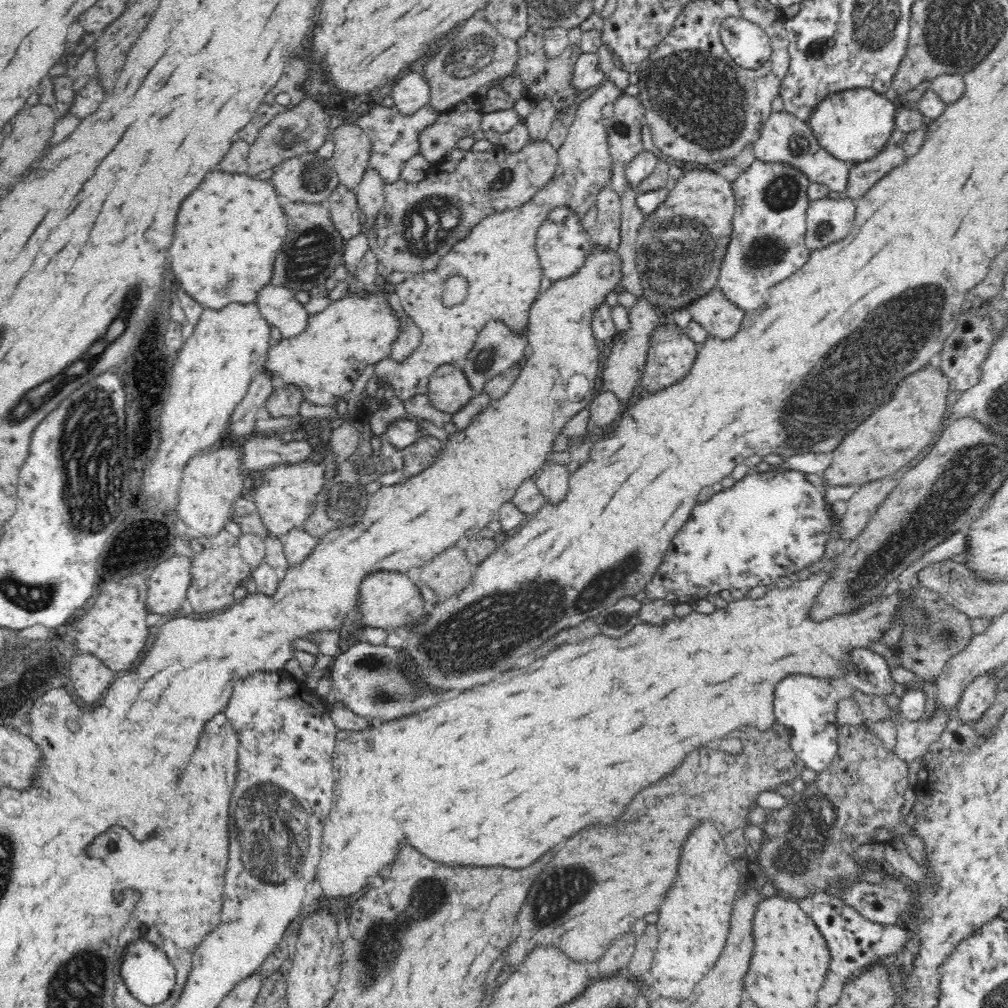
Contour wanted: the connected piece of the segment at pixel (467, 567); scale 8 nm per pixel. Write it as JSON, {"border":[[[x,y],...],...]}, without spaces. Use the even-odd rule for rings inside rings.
{"border":[[[454,545],[415,573],[422,585],[433,590],[440,599],[459,593],[470,584],[474,566],[462,548]]]}

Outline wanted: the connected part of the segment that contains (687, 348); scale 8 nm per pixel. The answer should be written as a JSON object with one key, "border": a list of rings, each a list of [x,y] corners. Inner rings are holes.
{"border":[[[666,318],[653,330],[648,346],[646,364],[642,372],[641,384],[648,392],[656,392],[672,386],[690,372],[696,360],[696,343],[685,333],[683,328]]]}

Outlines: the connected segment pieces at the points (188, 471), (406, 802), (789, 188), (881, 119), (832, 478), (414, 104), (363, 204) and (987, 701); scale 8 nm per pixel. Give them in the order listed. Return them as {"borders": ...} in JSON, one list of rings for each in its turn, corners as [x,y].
{"borders":[[[[234,443],[232,448],[217,447],[198,452],[184,467],[180,488],[180,504],[178,516],[202,534],[216,534],[223,532],[224,526],[232,518],[234,504],[249,486],[246,473],[240,465],[240,446]]],[[[821,570],[810,574],[805,580],[793,581],[789,587],[775,587],[756,600],[744,597],[742,600],[730,602],[726,608],[716,610],[712,614],[692,612],[682,618],[670,618],[664,626],[636,621],[620,638],[604,636],[602,632],[594,638],[584,640],[582,644],[564,644],[550,652],[546,658],[538,658],[534,664],[518,670],[510,670],[502,674],[500,680],[488,682],[484,686],[476,686],[468,692],[458,694],[452,700],[444,700],[434,708],[424,709],[420,714],[408,714],[402,718],[382,723],[379,727],[362,731],[337,729],[333,768],[335,771],[334,808],[330,812],[324,826],[322,836],[322,860],[316,866],[318,882],[324,888],[322,898],[332,900],[338,896],[348,896],[364,888],[368,876],[378,876],[386,864],[390,864],[398,852],[400,842],[414,844],[424,856],[440,862],[448,862],[452,866],[460,864],[478,864],[478,866],[510,866],[524,868],[546,854],[552,846],[556,846],[562,838],[568,838],[592,824],[612,824],[622,818],[626,806],[634,800],[634,796],[648,788],[650,784],[672,774],[686,758],[686,752],[696,750],[712,740],[720,740],[742,726],[756,726],[758,730],[768,730],[774,720],[774,690],[776,684],[790,674],[808,674],[816,678],[839,679],[846,674],[846,660],[852,648],[868,649],[873,642],[882,641],[884,633],[894,624],[896,612],[902,610],[902,622],[905,630],[910,627],[914,631],[922,631],[931,624],[928,613],[912,606],[912,598],[900,598],[900,592],[892,592],[892,596],[880,596],[872,604],[862,606],[854,614],[838,614],[824,622],[814,622],[808,612],[814,606],[816,596],[826,580],[830,580],[831,572]]],[[[755,158],[750,168],[731,182],[737,208],[732,219],[732,240],[721,262],[717,288],[742,310],[764,306],[769,292],[807,263],[811,249],[806,246],[807,197],[811,180],[793,166],[762,162]]],[[[850,89],[832,94],[822,100],[819,106],[808,118],[807,124],[812,127],[812,133],[821,148],[831,156],[848,163],[860,163],[880,152],[891,144],[890,134],[895,128],[896,106],[872,89]]],[[[930,364],[903,378],[897,383],[891,399],[880,405],[836,448],[830,468],[822,474],[826,486],[852,486],[857,483],[862,486],[893,475],[916,460],[930,446],[946,420],[944,414],[948,410],[950,389],[951,380],[940,371],[940,367]]],[[[408,74],[398,80],[392,90],[394,106],[405,115],[414,114],[417,110],[428,105],[431,88],[422,74]]],[[[372,168],[366,170],[362,180],[355,186],[358,207],[366,218],[376,216],[385,205],[384,186],[380,173]]],[[[991,671],[981,674],[964,689],[956,712],[962,722],[972,724],[978,721],[993,705],[995,694],[998,692],[998,679],[992,673]]]]}

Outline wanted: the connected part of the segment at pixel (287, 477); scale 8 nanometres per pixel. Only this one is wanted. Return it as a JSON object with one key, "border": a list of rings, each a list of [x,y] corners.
{"border":[[[311,460],[267,468],[263,478],[264,482],[260,488],[252,491],[254,504],[266,530],[278,538],[292,529],[302,528],[315,508],[322,488],[327,484],[324,477],[324,466],[313,463]]]}

